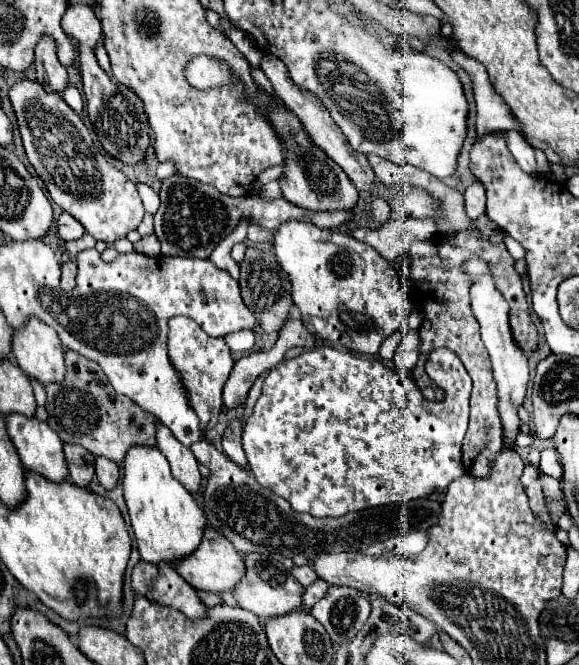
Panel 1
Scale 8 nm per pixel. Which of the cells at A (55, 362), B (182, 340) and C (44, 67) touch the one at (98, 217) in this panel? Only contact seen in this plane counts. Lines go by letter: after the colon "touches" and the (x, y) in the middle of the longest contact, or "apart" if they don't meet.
A: apart
B: apart
C: touches (45, 90)

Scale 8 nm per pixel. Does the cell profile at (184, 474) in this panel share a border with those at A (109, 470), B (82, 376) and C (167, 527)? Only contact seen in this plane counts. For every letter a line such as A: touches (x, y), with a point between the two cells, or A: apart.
A: apart
B: touches (155, 435)
C: touches (171, 472)

